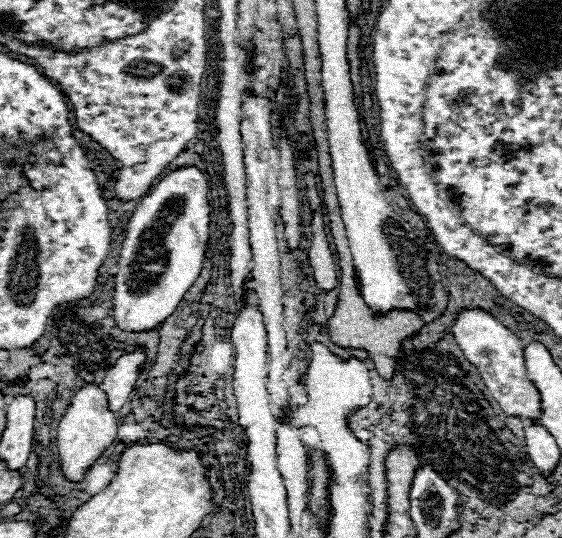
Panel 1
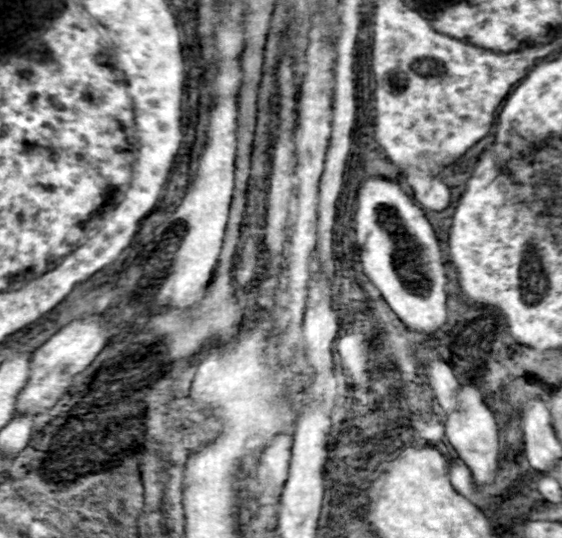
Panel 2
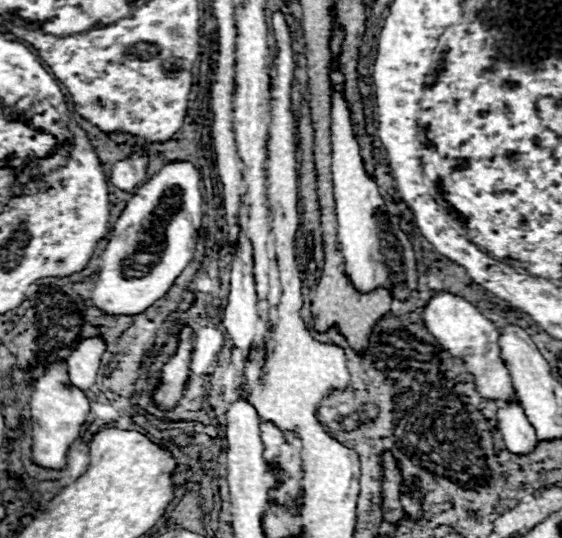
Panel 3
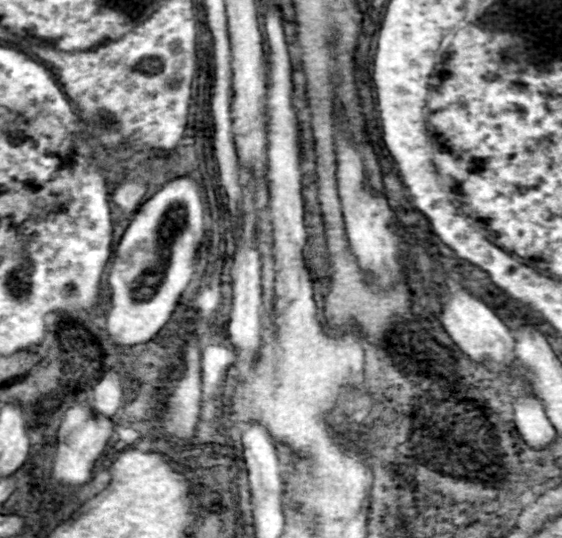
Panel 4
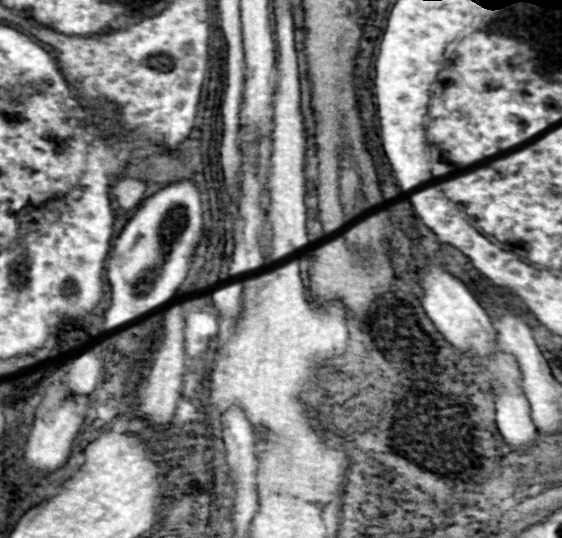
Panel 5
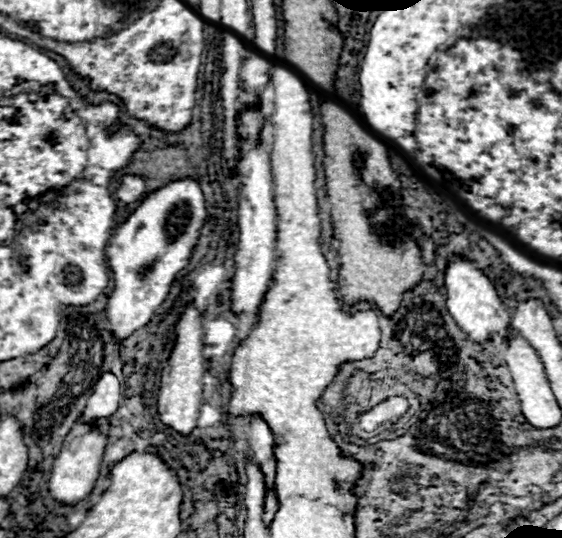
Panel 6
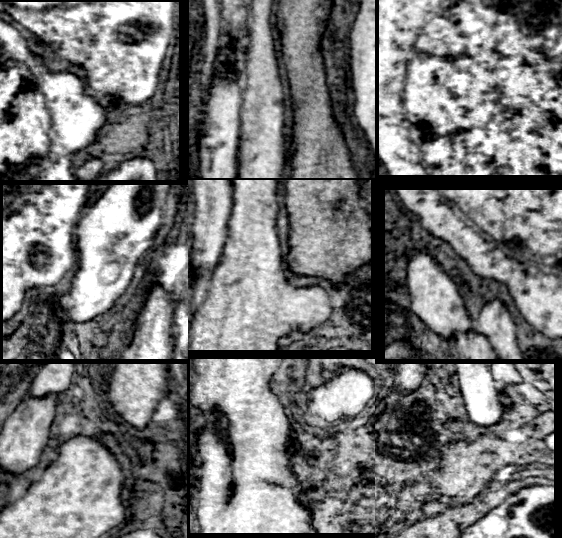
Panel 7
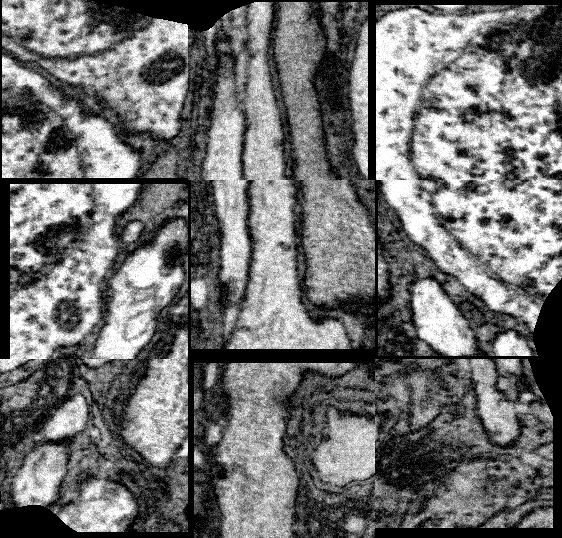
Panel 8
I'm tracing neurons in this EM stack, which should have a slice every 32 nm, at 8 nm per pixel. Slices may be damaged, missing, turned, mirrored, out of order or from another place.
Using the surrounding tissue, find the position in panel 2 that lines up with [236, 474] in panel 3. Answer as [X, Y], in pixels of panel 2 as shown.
[313, 499]

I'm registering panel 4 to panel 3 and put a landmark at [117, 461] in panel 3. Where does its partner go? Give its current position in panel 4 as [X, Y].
[141, 477]

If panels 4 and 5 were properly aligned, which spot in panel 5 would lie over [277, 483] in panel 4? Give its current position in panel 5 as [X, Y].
[255, 463]

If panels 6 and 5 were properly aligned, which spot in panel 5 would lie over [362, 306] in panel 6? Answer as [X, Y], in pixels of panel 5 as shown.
[329, 297]

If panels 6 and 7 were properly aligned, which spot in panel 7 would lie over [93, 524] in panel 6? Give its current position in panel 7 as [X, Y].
[39, 494]

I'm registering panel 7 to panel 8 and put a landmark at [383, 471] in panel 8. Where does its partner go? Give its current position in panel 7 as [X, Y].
[376, 438]

